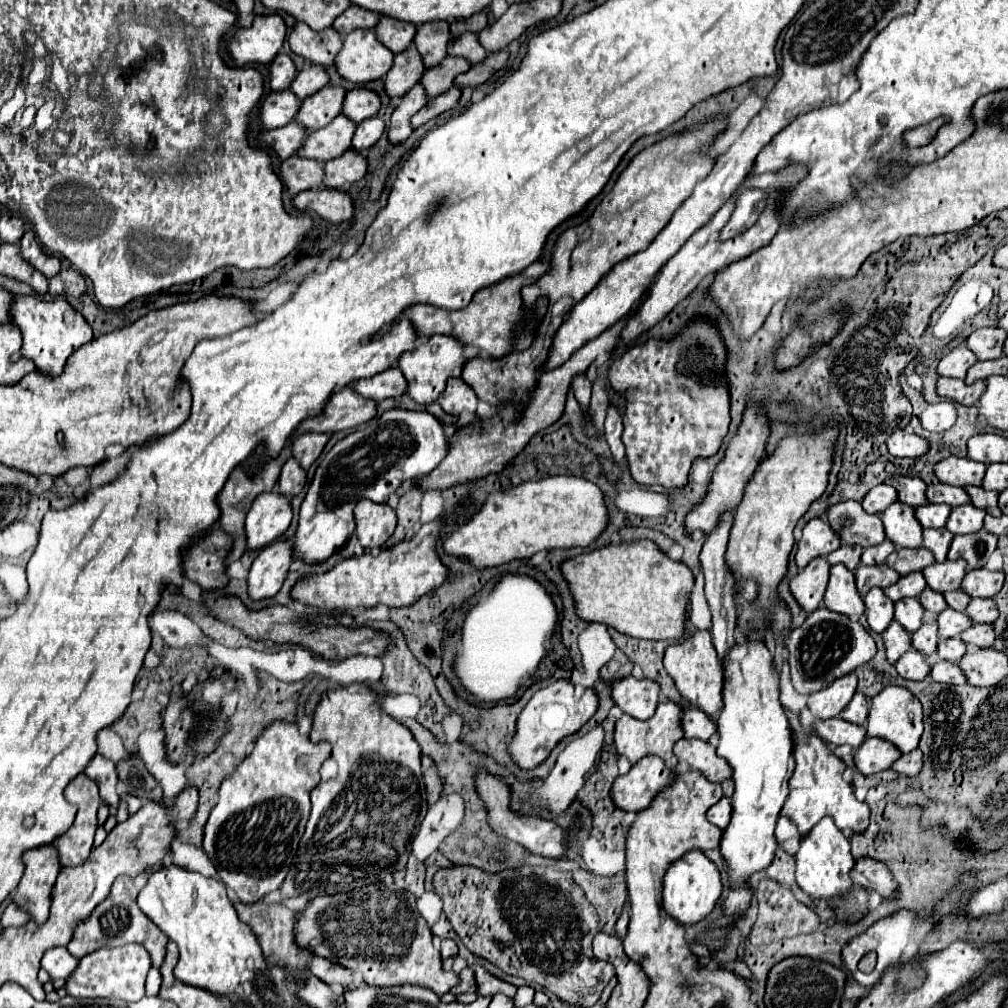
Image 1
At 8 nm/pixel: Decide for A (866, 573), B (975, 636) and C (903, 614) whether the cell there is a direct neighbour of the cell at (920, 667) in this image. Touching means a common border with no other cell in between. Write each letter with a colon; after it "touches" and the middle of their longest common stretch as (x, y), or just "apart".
A: apart
B: apart
C: apart

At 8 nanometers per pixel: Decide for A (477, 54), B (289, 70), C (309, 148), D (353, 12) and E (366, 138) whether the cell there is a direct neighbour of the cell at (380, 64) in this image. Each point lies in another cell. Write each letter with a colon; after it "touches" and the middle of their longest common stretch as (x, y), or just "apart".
A: apart
B: apart
C: apart
D: touches (358, 28)
E: apart

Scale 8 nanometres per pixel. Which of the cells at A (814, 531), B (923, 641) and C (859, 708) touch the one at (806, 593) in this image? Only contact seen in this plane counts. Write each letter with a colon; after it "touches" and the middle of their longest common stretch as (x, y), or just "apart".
A: touches (812, 560)
B: apart
C: apart

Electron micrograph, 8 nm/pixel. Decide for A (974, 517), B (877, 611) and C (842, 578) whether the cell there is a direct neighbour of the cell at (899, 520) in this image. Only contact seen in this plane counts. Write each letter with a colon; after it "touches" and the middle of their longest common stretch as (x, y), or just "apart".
A: apart
B: apart
C: apart

